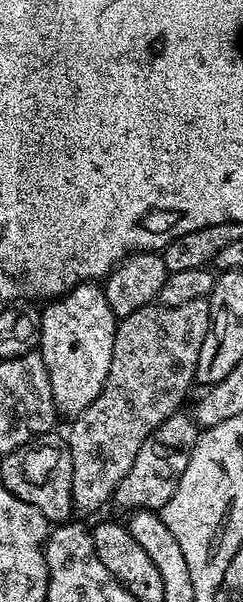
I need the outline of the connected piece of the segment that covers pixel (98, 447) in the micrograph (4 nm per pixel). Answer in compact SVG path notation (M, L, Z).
M207 298L191 300L187 304L167 307L152 304L118 319L113 340L113 360L109 364L109 376L93 404L74 415L71 431L65 434L67 447L73 460L73 488L71 505L76 511L91 514L112 501L117 484L133 468L141 444L169 416L173 416L187 398L195 382L197 356L201 356L201 344L211 327L211 303Z

